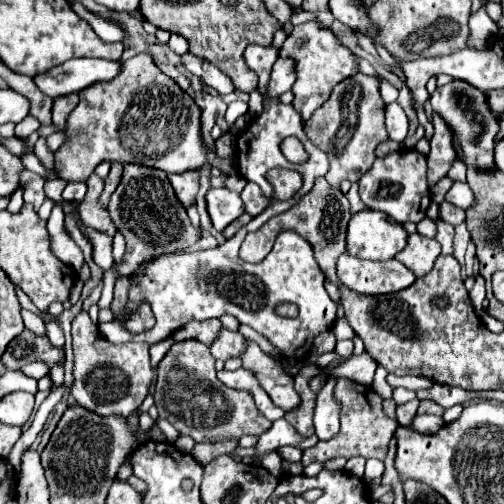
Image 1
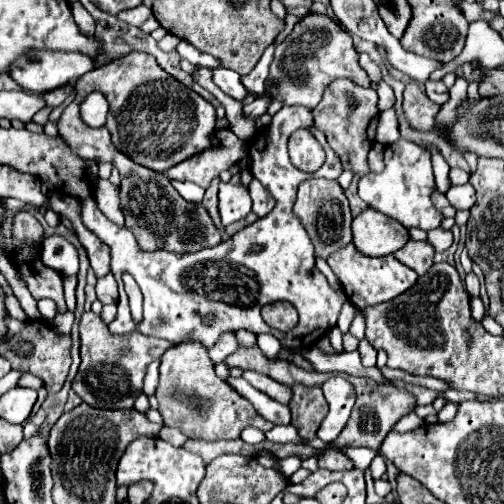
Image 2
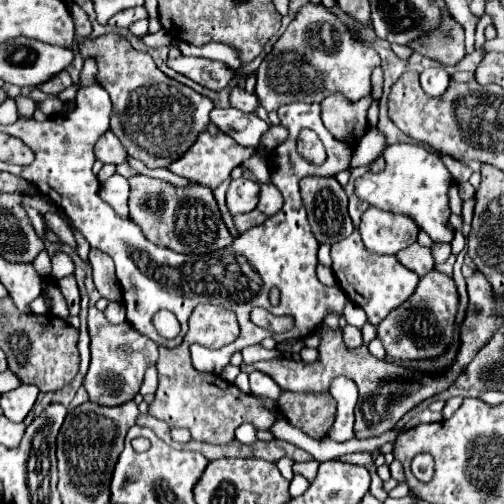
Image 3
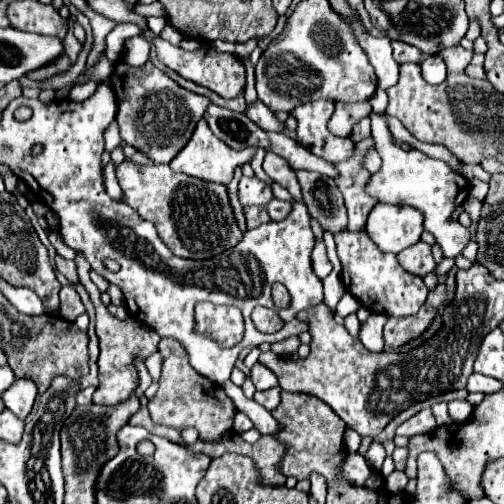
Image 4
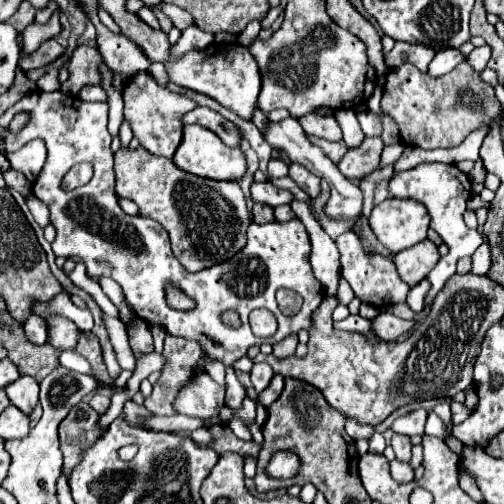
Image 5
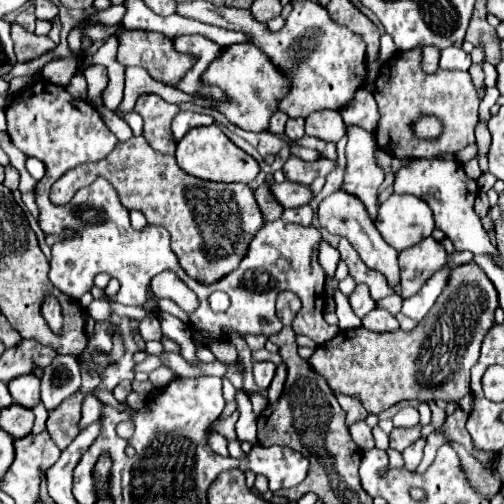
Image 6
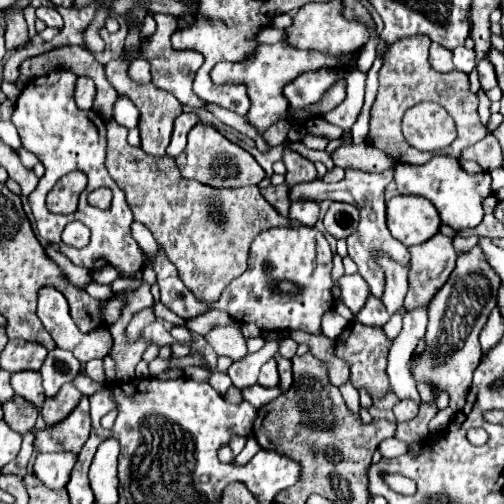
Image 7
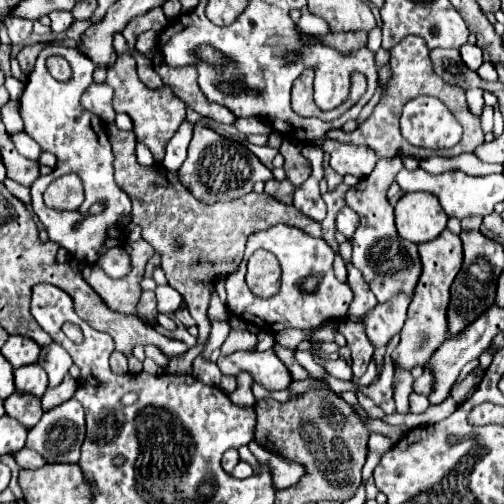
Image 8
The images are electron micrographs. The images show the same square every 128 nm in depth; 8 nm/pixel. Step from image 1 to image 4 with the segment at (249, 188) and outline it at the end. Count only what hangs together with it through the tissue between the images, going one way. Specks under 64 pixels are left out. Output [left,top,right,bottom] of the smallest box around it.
[266,198,290,220]

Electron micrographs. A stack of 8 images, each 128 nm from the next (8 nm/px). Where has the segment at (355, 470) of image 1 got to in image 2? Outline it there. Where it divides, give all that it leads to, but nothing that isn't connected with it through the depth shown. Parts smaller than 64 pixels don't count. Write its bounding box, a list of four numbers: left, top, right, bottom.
[340,447,379,471]

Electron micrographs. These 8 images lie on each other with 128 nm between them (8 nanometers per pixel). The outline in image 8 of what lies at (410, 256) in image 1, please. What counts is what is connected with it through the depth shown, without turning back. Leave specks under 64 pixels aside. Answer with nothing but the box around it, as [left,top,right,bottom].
[392,230,462,370]

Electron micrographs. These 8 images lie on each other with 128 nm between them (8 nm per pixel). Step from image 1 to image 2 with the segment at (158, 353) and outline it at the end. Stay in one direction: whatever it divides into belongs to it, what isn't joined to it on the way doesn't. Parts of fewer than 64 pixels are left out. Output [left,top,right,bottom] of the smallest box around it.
[143,360,160,396]

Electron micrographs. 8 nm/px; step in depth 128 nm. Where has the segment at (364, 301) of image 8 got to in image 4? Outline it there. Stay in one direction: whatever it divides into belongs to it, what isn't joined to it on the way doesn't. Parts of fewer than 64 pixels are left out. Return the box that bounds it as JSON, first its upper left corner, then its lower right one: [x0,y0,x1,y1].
[384,284,446,350]

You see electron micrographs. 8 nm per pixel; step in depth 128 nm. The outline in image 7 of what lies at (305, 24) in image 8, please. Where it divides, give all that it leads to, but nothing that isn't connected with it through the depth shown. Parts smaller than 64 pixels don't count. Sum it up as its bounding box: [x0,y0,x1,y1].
[256,28,286,44]

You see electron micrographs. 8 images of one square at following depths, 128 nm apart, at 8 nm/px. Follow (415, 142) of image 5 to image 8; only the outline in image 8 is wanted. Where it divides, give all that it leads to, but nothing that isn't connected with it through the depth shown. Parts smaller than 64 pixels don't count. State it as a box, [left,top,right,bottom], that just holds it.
[326,36,484,158]

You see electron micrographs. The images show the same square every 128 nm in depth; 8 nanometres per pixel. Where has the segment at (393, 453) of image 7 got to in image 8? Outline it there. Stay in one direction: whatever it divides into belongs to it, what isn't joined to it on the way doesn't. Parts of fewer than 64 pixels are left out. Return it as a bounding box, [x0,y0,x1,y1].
[364,434,394,478]

